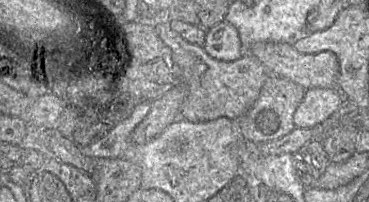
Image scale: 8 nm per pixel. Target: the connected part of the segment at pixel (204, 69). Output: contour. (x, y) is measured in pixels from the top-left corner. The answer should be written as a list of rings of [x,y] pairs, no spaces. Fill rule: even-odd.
[[[162,16],[155,23],[155,29],[159,38],[171,49],[173,60],[181,69],[187,87],[179,118],[190,122],[205,122],[219,117],[238,120],[258,98],[270,75],[266,67],[248,52],[243,52],[235,61],[216,60],[207,54],[203,45],[189,43],[175,32],[169,25],[169,19]]]

